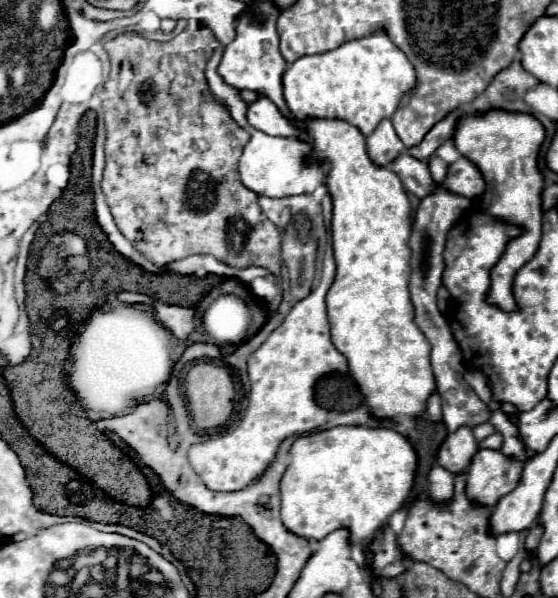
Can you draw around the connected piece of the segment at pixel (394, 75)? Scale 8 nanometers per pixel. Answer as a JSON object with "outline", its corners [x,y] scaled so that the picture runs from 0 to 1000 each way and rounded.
{"outline":[[[672,54],[658,64],[615,70],[608,80],[579,90],[539,94],[507,120],[507,161],[529,197],[622,201],[625,207],[636,207],[654,227],[661,227],[672,217],[679,201],[701,197],[722,157],[729,157],[740,144],[744,144],[744,114],[737,114],[737,104],[729,100],[729,94],[722,94],[722,87],[697,67],[690,54]]]}

